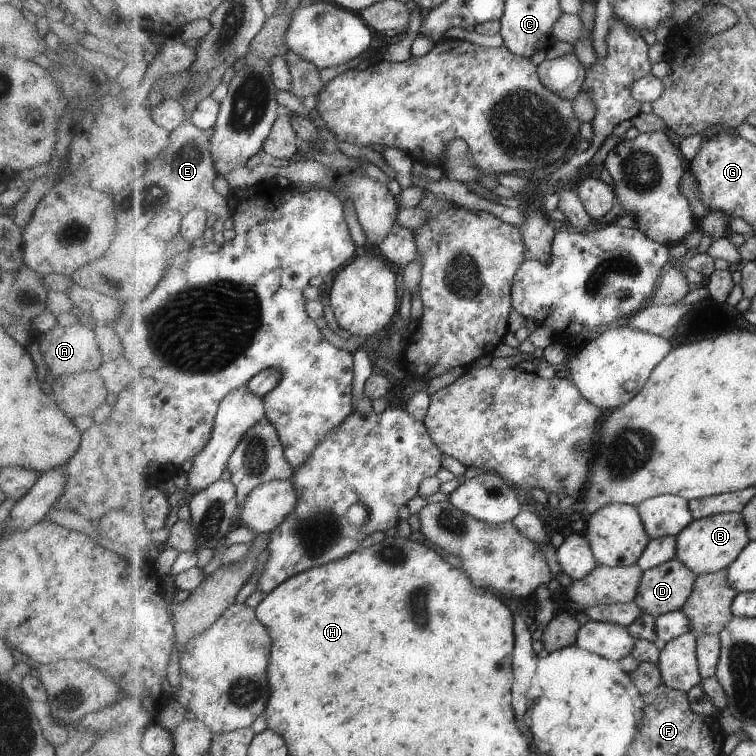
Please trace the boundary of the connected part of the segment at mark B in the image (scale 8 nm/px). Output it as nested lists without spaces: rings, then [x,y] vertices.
[[[731,512],[693,520],[683,532],[677,535],[677,540],[678,555],[676,558],[679,558],[695,574],[701,575],[731,566],[751,542],[751,537],[742,512]]]

